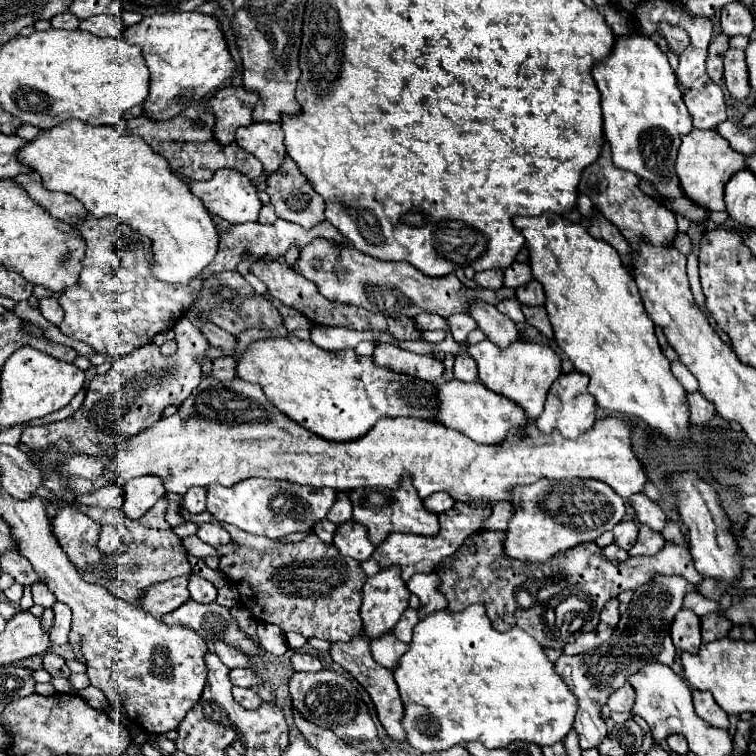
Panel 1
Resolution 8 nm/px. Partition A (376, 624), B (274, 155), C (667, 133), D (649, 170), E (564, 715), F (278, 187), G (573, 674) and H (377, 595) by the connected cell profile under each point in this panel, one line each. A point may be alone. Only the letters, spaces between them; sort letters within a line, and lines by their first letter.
A H
B
C D
E
F
G

